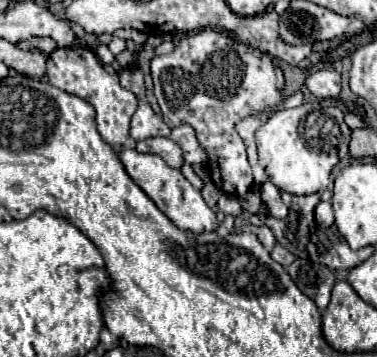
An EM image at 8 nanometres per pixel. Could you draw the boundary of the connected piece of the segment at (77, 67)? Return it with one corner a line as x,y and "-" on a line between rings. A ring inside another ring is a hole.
87,46
55,48
47,58
47,78
55,88
75,94
93,104
93,108
97,110
99,134
107,144
119,148
129,140
129,120
137,110
137,98
131,90
125,90
119,84
119,76
111,74
93,50
89,50

